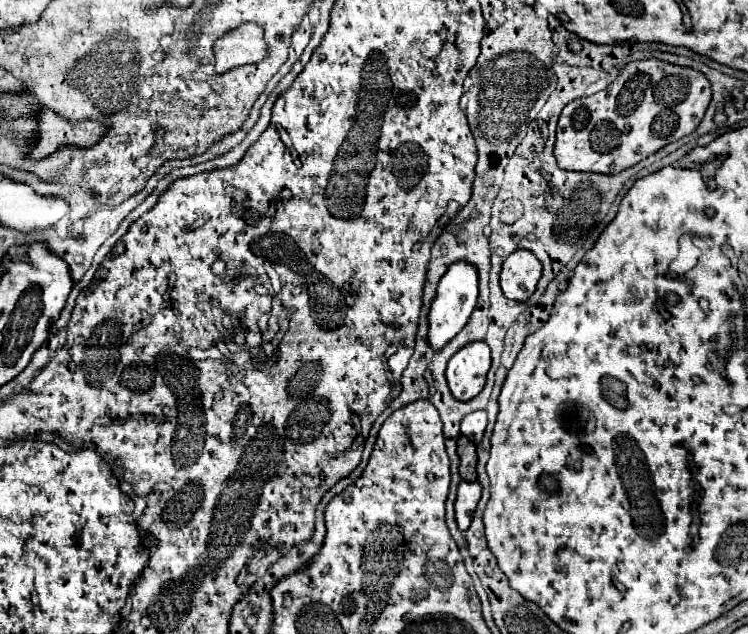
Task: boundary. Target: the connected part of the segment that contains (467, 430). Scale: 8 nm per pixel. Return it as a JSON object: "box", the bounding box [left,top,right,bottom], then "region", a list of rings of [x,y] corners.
{"box":[461,411,487,443],"region":[[[473,411],[461,421],[461,433],[465,437],[469,437],[473,443],[481,441],[485,427],[487,427],[487,413],[485,411]]]}

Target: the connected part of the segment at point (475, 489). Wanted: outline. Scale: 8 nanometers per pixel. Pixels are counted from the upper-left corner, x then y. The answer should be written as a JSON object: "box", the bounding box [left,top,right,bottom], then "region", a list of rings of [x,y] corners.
{"box":[455,481,481,531],"region":[[[461,481],[457,487],[457,499],[455,499],[455,519],[461,531],[467,531],[473,519],[473,511],[477,507],[477,501],[481,497],[481,485],[477,481]]]}

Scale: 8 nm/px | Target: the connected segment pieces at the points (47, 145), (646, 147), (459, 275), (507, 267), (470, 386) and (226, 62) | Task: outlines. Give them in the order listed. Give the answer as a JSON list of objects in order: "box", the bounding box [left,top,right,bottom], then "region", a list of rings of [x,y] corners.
[{"box":[33,109,105,157],"region":[[[47,109],[39,113],[39,121],[41,121],[39,123],[41,141],[33,149],[33,157],[45,157],[57,151],[59,145],[81,145],[81,147],[95,145],[97,139],[105,133],[103,125],[97,125],[93,121],[71,125],[63,117]]]},{"box":[555,59,711,173],"region":[[[643,59],[627,63],[603,91],[573,99],[557,125],[555,159],[561,169],[621,173],[661,147],[693,133],[711,101],[711,85],[697,69]]]},{"box":[429,261,479,349],"region":[[[457,261],[451,263],[447,273],[441,277],[439,287],[437,287],[437,295],[431,303],[431,311],[429,311],[429,343],[433,345],[433,349],[441,349],[441,345],[445,345],[447,341],[451,341],[467,323],[471,311],[477,305],[477,297],[479,297],[479,273],[477,267],[467,263],[467,261]]]},{"box":[501,249,541,301],"region":[[[517,249],[505,259],[501,269],[503,295],[507,299],[527,301],[533,295],[539,277],[541,277],[539,259],[527,249]]]},{"box":[447,341,491,401],"region":[[[473,341],[459,349],[447,365],[447,383],[455,399],[469,401],[485,385],[485,375],[491,367],[491,353],[485,341]]]},{"box":[215,25,267,73],"region":[[[241,25],[233,33],[227,33],[215,45],[215,69],[225,73],[237,65],[257,63],[265,57],[267,45],[259,25]]]}]

